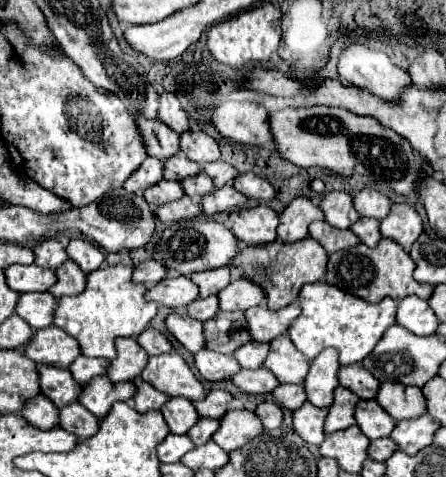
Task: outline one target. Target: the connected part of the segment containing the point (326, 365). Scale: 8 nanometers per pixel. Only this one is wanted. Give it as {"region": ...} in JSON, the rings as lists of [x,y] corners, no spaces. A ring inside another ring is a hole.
{"region":[[[323,350],[317,360],[311,362],[309,378],[305,378],[305,390],[311,404],[319,408],[327,408],[333,404],[333,392],[339,386],[339,356],[337,350]]]}

